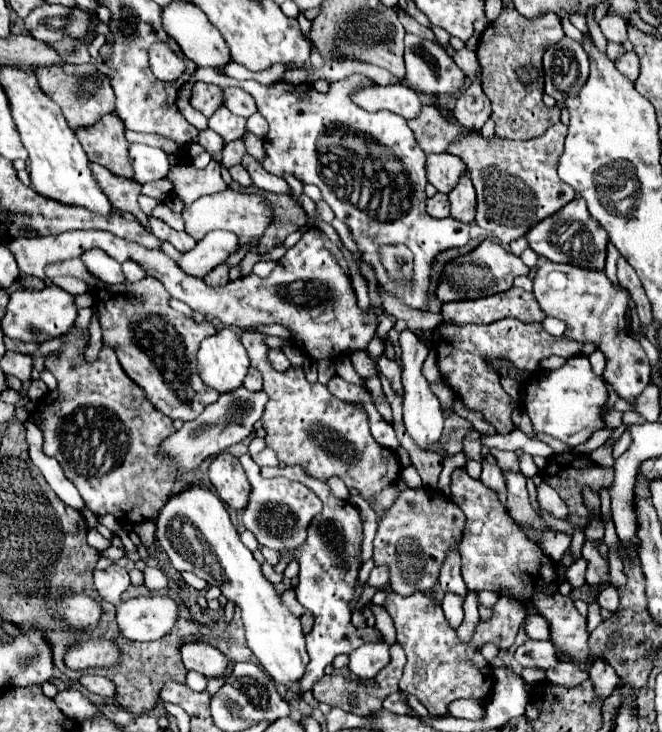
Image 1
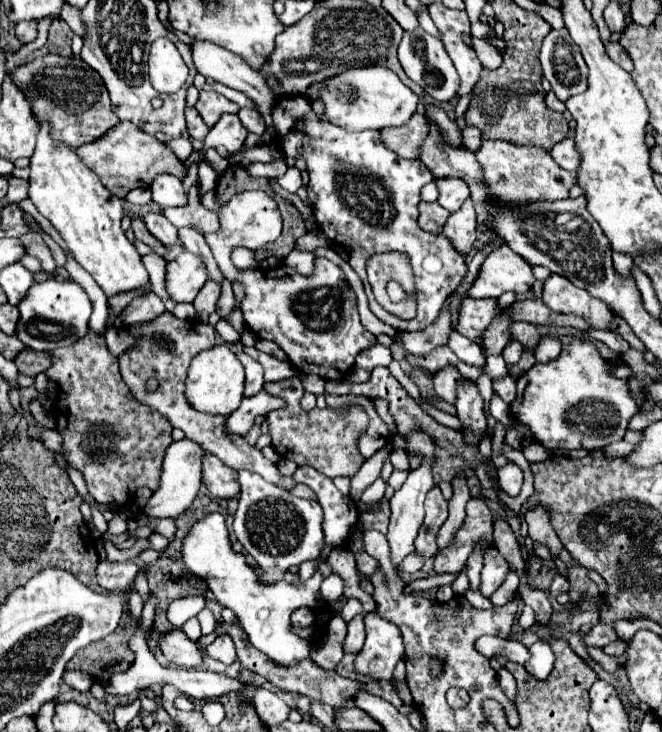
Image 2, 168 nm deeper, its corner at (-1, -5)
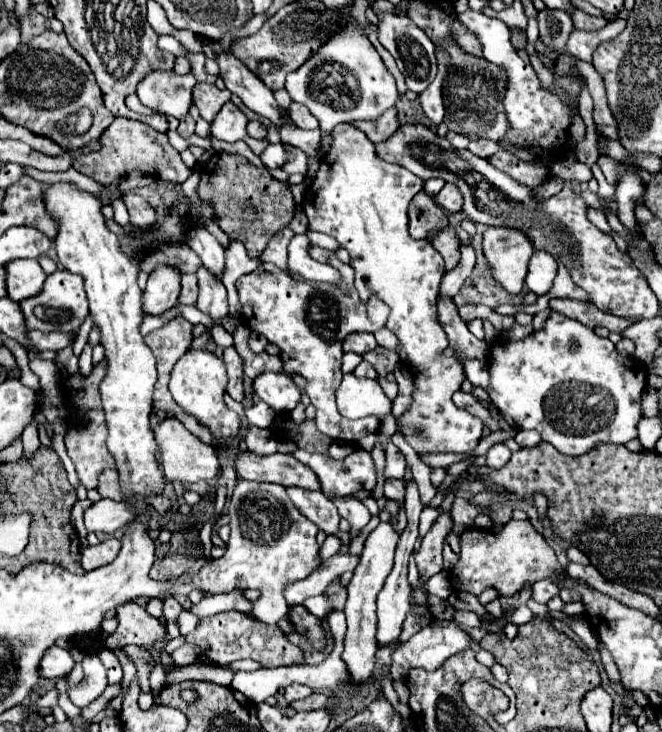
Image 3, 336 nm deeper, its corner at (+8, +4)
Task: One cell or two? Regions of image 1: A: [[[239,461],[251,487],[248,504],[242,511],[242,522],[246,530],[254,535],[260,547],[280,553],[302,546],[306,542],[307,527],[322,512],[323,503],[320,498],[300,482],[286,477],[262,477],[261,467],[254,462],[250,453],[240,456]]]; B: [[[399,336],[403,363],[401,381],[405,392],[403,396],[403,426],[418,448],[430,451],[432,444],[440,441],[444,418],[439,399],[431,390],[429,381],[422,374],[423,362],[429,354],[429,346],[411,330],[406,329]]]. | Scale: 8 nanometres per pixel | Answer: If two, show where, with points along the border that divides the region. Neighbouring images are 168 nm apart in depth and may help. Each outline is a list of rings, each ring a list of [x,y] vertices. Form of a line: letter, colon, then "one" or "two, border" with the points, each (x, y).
A: one
B: one

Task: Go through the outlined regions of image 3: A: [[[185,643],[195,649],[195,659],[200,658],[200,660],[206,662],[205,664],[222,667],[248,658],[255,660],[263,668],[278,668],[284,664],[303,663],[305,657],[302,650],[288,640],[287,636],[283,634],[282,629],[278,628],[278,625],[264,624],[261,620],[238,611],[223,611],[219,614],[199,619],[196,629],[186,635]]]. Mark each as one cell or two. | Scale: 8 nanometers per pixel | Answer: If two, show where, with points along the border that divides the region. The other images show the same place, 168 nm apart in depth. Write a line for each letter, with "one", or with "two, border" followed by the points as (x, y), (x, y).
A: one

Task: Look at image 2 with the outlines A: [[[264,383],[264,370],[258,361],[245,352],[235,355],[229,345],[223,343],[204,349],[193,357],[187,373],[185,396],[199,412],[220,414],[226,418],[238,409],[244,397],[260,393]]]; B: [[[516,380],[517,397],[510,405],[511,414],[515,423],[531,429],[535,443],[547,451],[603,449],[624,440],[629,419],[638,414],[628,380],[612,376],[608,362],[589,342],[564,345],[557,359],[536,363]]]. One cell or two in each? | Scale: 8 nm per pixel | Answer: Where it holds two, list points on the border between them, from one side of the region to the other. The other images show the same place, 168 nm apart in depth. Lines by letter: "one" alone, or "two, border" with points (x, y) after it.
A: two, border (237, 355), (244, 372), (244, 396)
B: one

